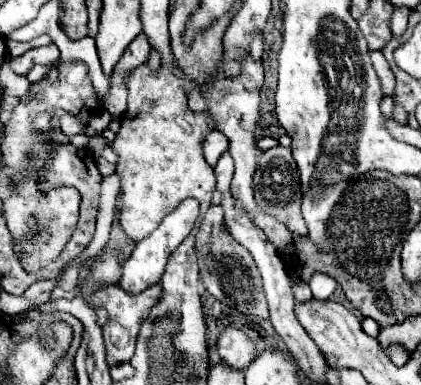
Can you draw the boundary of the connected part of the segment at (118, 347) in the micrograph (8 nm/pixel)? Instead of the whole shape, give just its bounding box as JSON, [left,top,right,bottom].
[94,285,160,365]

